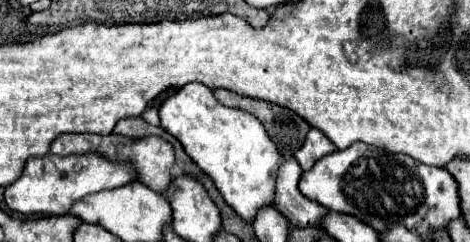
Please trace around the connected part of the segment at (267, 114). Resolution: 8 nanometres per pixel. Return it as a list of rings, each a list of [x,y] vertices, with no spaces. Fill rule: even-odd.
[[[225,88],[215,90],[215,98],[223,106],[239,108],[253,114],[265,126],[269,138],[277,144],[279,152],[285,158],[293,158],[293,154],[303,146],[307,132],[311,130],[311,126],[301,116],[297,116],[295,112],[283,106],[255,100],[255,98],[245,98]]]

